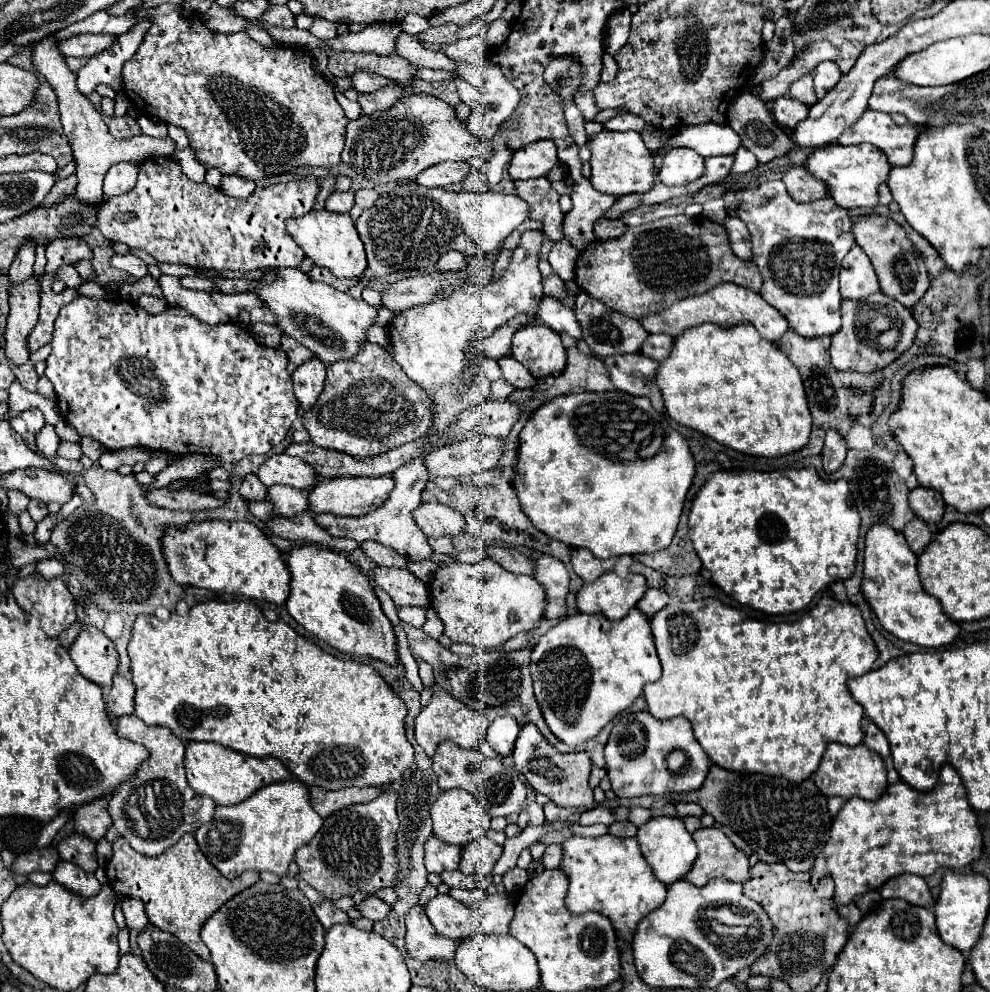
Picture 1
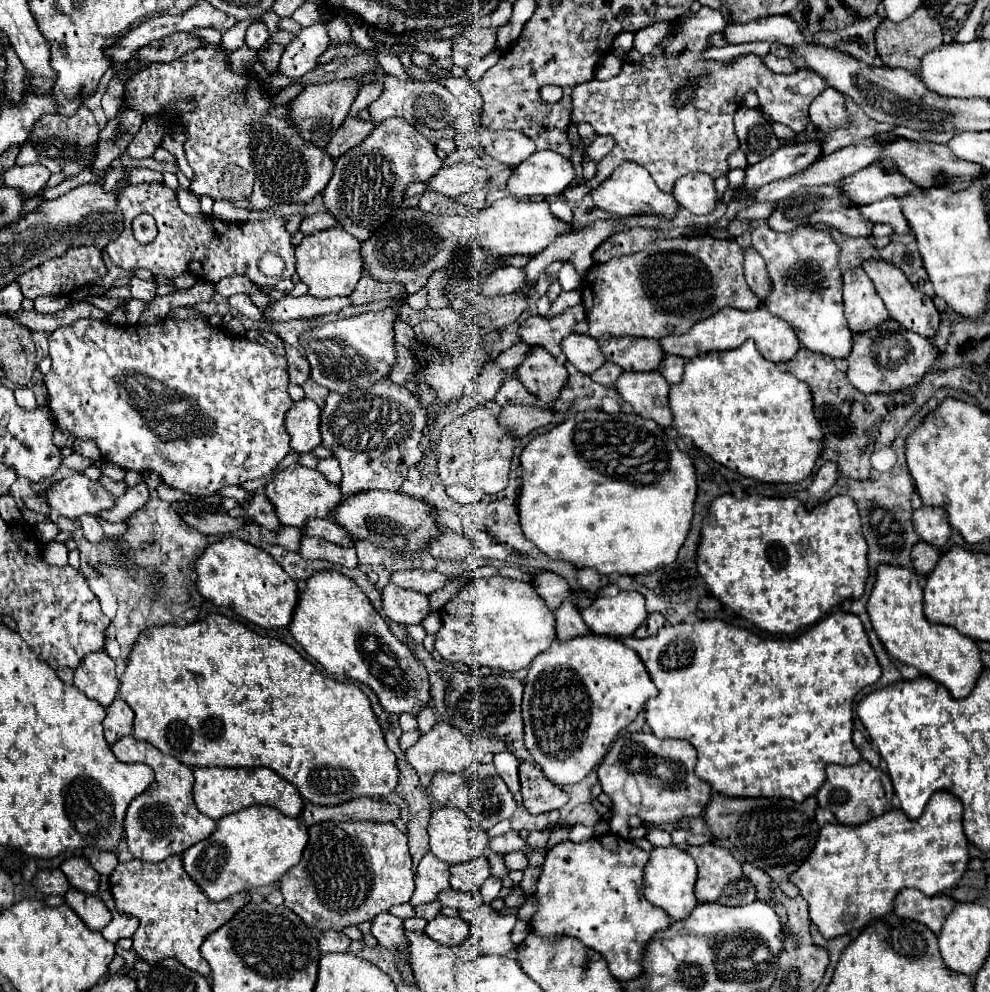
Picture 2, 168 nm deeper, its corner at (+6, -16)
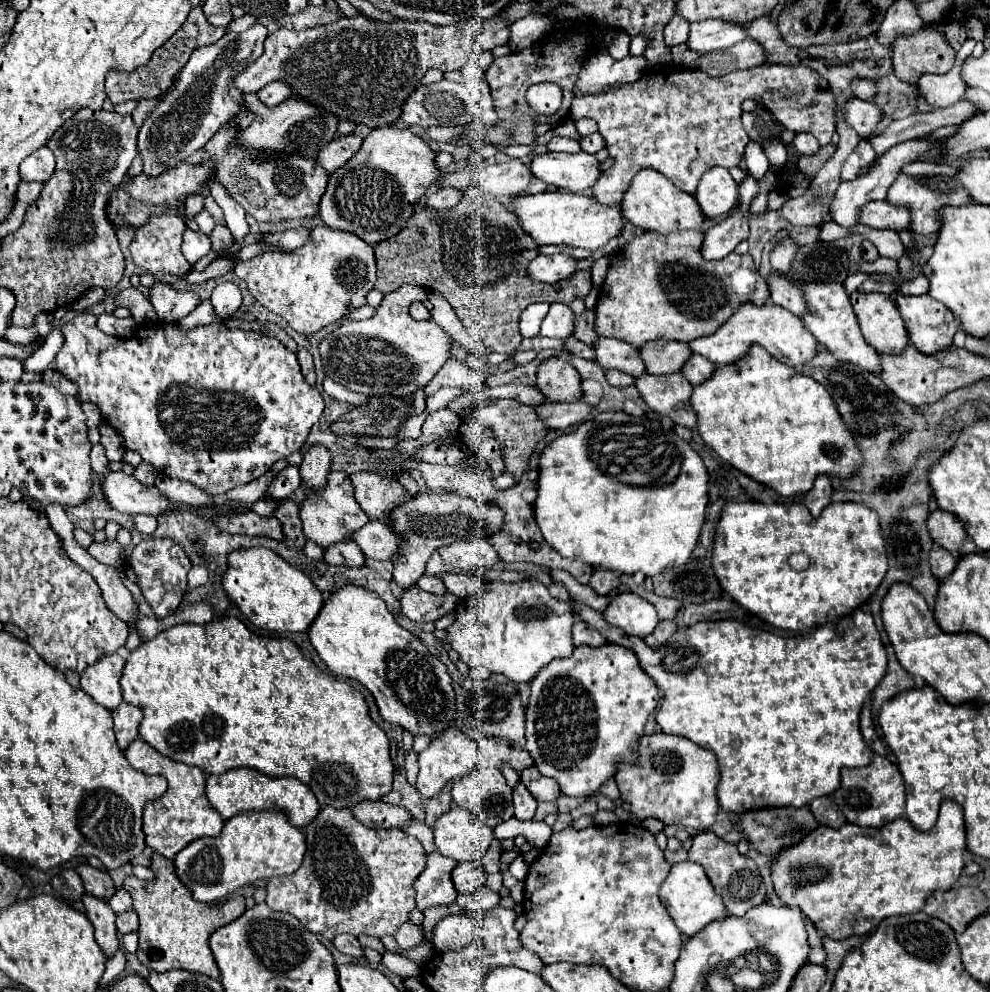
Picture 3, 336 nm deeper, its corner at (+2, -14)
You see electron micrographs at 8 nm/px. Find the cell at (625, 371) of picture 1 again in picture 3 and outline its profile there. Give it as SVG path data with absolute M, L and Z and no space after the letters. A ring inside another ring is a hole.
M645 372L635 378L635 386L653 412L671 418L679 426L695 428L697 416L689 406L693 386L681 374L653 376Z

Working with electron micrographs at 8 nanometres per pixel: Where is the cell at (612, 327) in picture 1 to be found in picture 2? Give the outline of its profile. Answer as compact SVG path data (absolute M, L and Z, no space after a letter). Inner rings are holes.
M619 338L619 340L599 340L607 360L619 364L623 370L651 372L657 370L665 358L659 340L651 338Z

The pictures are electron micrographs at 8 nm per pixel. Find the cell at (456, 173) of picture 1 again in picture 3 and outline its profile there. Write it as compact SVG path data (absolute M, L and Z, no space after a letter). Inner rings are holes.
M511 160L505 164L495 164L489 168L483 168L481 172L471 172L473 184L483 186L483 190L493 192L493 196L521 196L525 194L531 170L521 160Z

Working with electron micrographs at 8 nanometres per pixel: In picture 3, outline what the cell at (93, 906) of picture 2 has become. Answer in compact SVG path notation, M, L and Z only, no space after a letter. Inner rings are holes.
M85 894L81 898L83 906L85 906L85 914L91 920L91 924L95 926L95 938L99 942L99 946L103 946L105 956L113 956L119 948L119 938L117 938L117 928L115 928L115 912L111 910L111 906L101 900L95 898L91 894Z

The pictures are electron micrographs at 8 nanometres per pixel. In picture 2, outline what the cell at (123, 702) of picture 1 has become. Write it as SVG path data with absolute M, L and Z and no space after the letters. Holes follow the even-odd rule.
M115 700L107 708L107 716L103 720L105 726L105 738L109 744L115 744L115 740L131 734L133 730L133 710L123 700Z

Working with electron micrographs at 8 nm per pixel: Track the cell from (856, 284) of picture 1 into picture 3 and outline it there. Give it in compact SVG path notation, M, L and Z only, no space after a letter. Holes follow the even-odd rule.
M853 292L851 306L859 320L863 338L879 352L901 352L909 334L903 318L889 294L883 292Z

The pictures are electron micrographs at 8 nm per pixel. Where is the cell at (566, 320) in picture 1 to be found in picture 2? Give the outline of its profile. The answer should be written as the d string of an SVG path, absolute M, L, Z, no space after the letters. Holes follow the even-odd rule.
M587 334L567 336L567 340L563 340L561 346L563 346L563 354L567 356L567 360L583 374L593 374L607 362L597 340Z

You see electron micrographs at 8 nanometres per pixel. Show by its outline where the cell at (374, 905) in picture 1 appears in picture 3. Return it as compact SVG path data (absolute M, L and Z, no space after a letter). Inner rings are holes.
M405 922L403 926L399 926L399 930L395 930L393 938L395 938L395 942L399 944L399 948L397 948L399 952L411 950L411 948L415 948L417 944L421 944L421 940L423 940L423 930L421 930L421 926L417 926L417 924L413 924L413 922Z

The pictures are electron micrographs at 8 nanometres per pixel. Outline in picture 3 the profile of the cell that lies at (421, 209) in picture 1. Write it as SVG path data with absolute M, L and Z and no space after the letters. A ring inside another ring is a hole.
M543 192L543 194L527 194L509 200L509 212L515 216L517 224L523 232L527 232L535 244L557 244L557 246L575 246L597 250L613 236L623 230L623 214L621 206L601 206L591 196L569 194L569 192Z

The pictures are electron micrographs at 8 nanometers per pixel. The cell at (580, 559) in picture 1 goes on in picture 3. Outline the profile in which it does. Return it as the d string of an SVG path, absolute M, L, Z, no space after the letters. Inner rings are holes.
M595 568L589 586L591 586L597 594L607 596L609 592L613 592L613 590L619 586L619 574L617 574L617 572L611 572L611 570Z

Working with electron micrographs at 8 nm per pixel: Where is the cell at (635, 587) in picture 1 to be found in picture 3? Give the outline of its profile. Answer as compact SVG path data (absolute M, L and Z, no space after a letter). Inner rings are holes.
M619 592L615 598L611 598L609 606L603 610L603 618L611 626L639 638L649 636L659 622L655 606L633 592Z

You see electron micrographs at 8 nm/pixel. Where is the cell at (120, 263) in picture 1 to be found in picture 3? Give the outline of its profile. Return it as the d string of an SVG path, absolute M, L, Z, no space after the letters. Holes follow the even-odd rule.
M155 282L149 288L149 302L153 304L159 320L163 322L179 322L191 310L199 306L199 296L195 292L179 292L169 284Z

